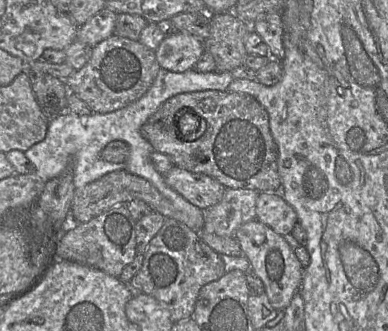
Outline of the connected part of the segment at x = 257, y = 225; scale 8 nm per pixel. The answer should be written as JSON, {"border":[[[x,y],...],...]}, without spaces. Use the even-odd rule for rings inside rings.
{"border":[[[257,219],[242,224],[235,233],[242,254],[250,262],[250,271],[261,279],[265,293],[276,309],[285,310],[293,296],[300,290],[304,268],[297,259],[294,250],[284,237]]]}

